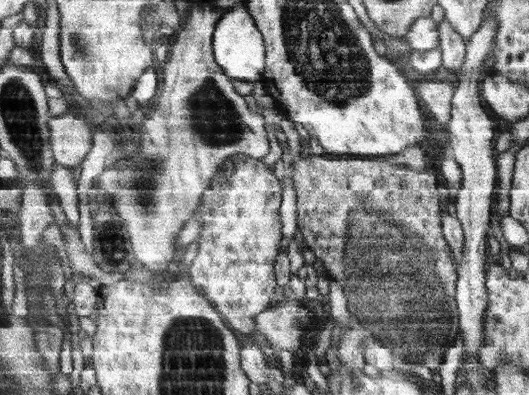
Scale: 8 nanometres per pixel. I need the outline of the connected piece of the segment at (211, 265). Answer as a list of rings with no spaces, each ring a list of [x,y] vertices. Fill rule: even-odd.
[[[247,156],[234,164],[231,176],[218,172],[211,181],[211,188],[204,192],[202,205],[195,215],[202,223],[202,233],[197,239],[197,256],[190,269],[190,280],[212,301],[220,315],[232,329],[251,336],[257,332],[256,316],[266,311],[274,302],[276,283],[275,263],[282,249],[283,221],[280,208],[284,188],[279,177],[264,160]]]

